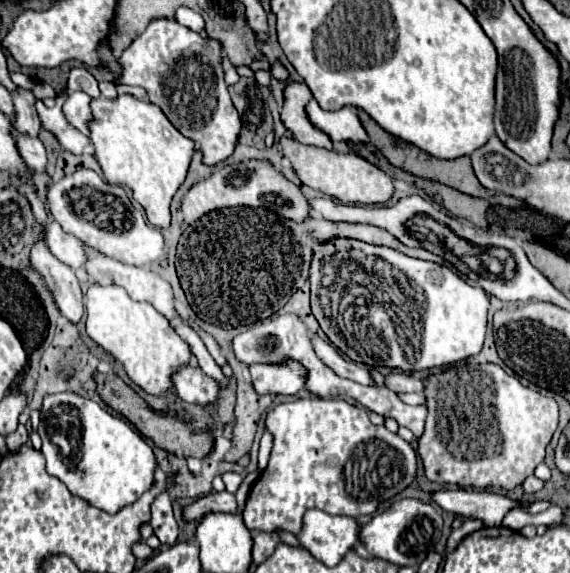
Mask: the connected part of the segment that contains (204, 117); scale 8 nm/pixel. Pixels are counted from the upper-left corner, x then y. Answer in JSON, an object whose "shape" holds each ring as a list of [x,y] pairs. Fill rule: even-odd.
{"shape":[[[158,18],[152,20],[146,30],[136,36],[136,40],[130,42],[130,46],[122,52],[118,58],[120,64],[120,76],[114,78],[114,84],[132,84],[132,86],[142,86],[148,94],[148,100],[152,104],[158,104],[166,118],[190,140],[194,140],[202,154],[204,154],[204,164],[218,164],[226,160],[238,142],[240,134],[240,116],[230,100],[228,94],[228,84],[224,82],[224,66],[222,66],[222,44],[214,38],[202,38],[198,32],[178,24],[176,20],[168,18]]]}

